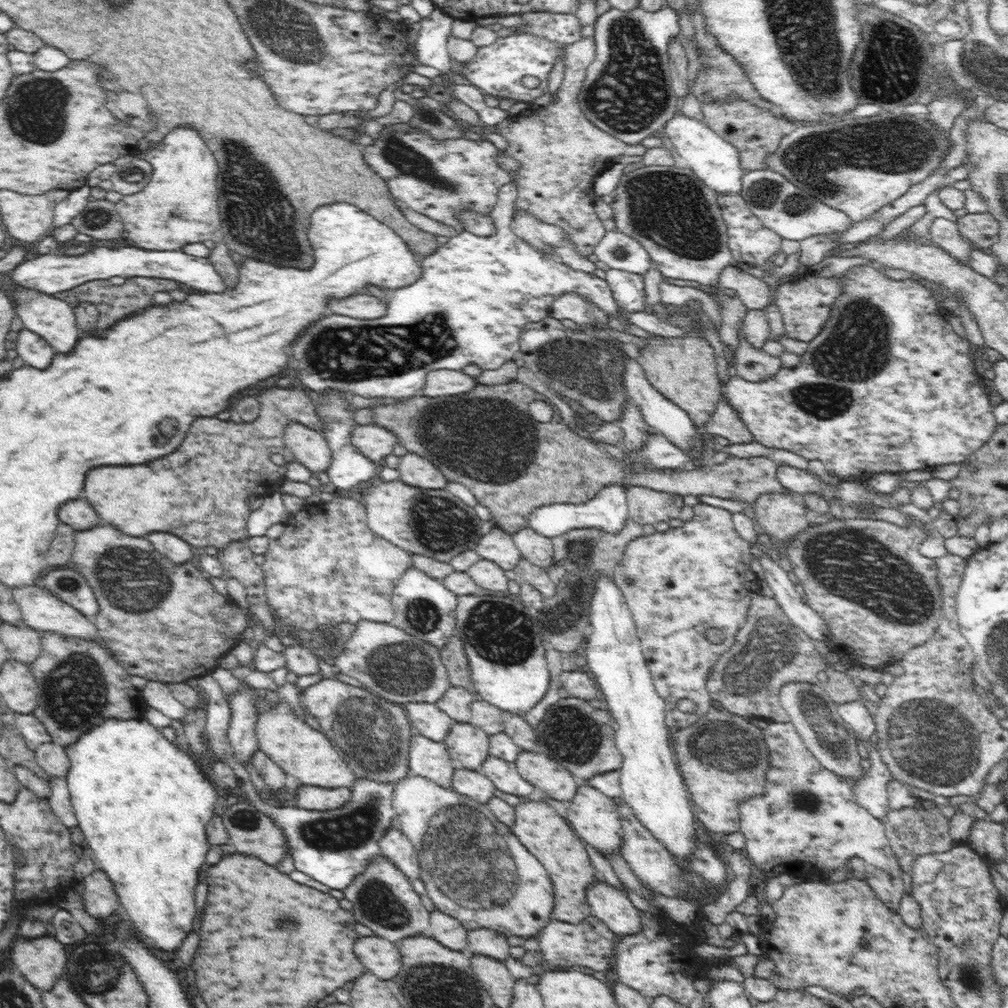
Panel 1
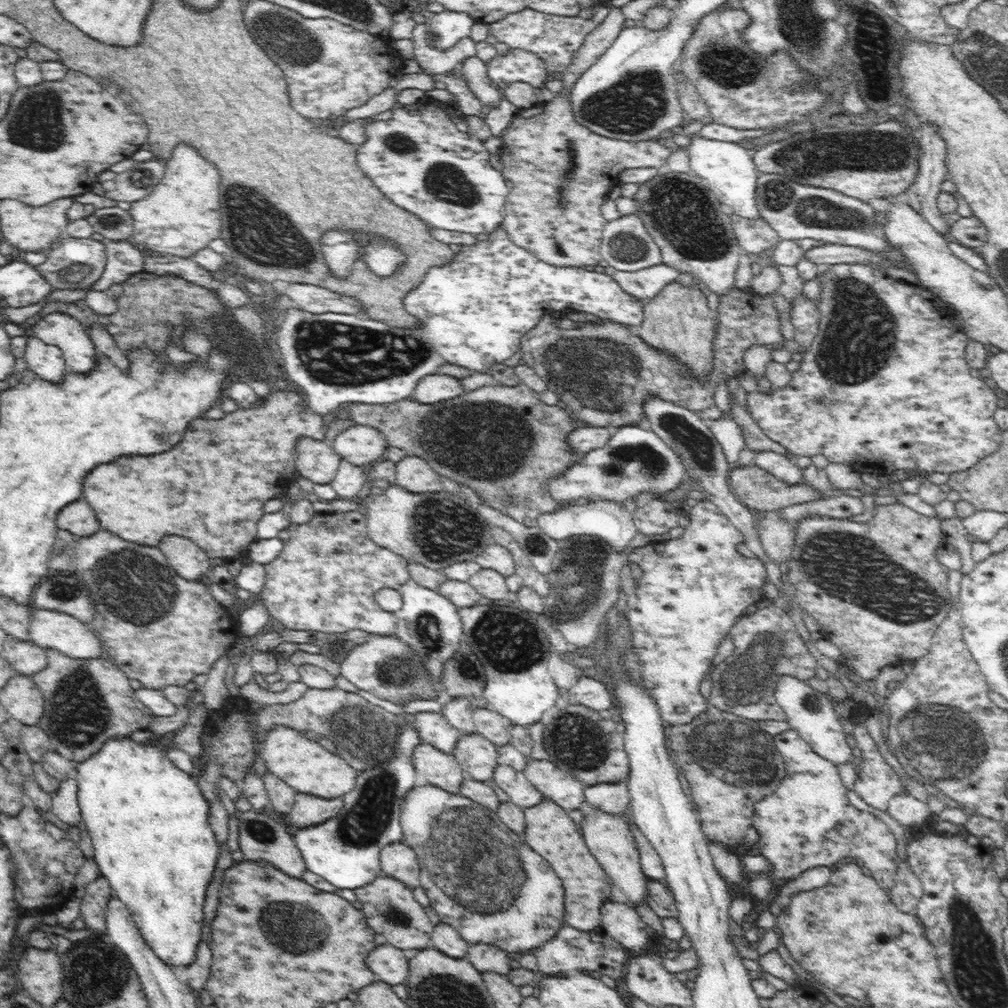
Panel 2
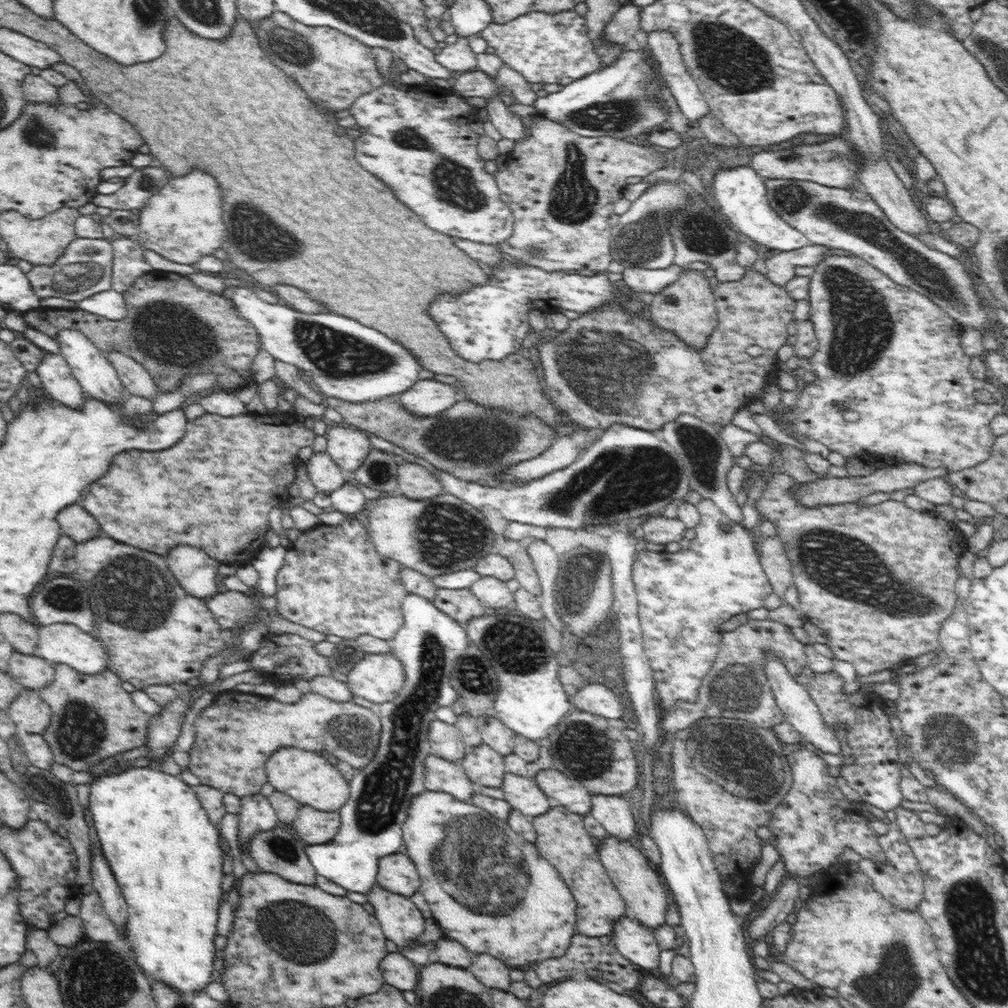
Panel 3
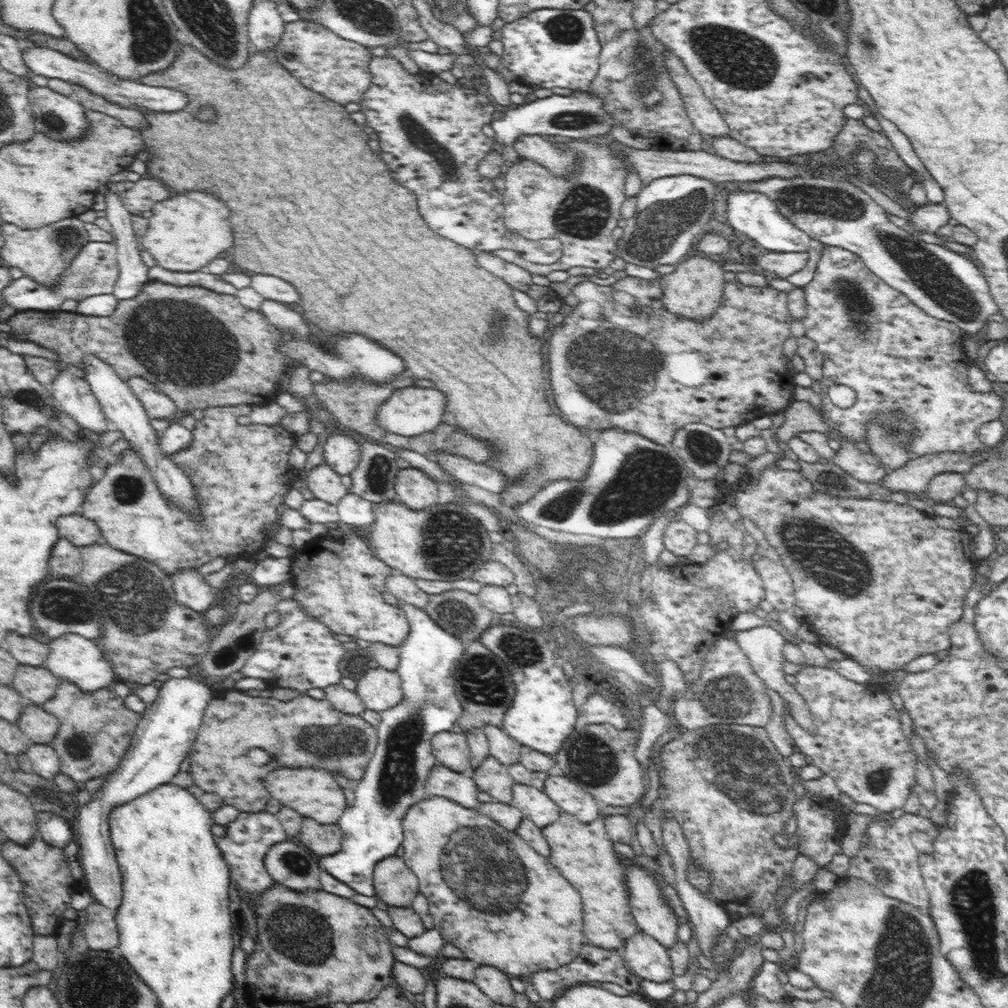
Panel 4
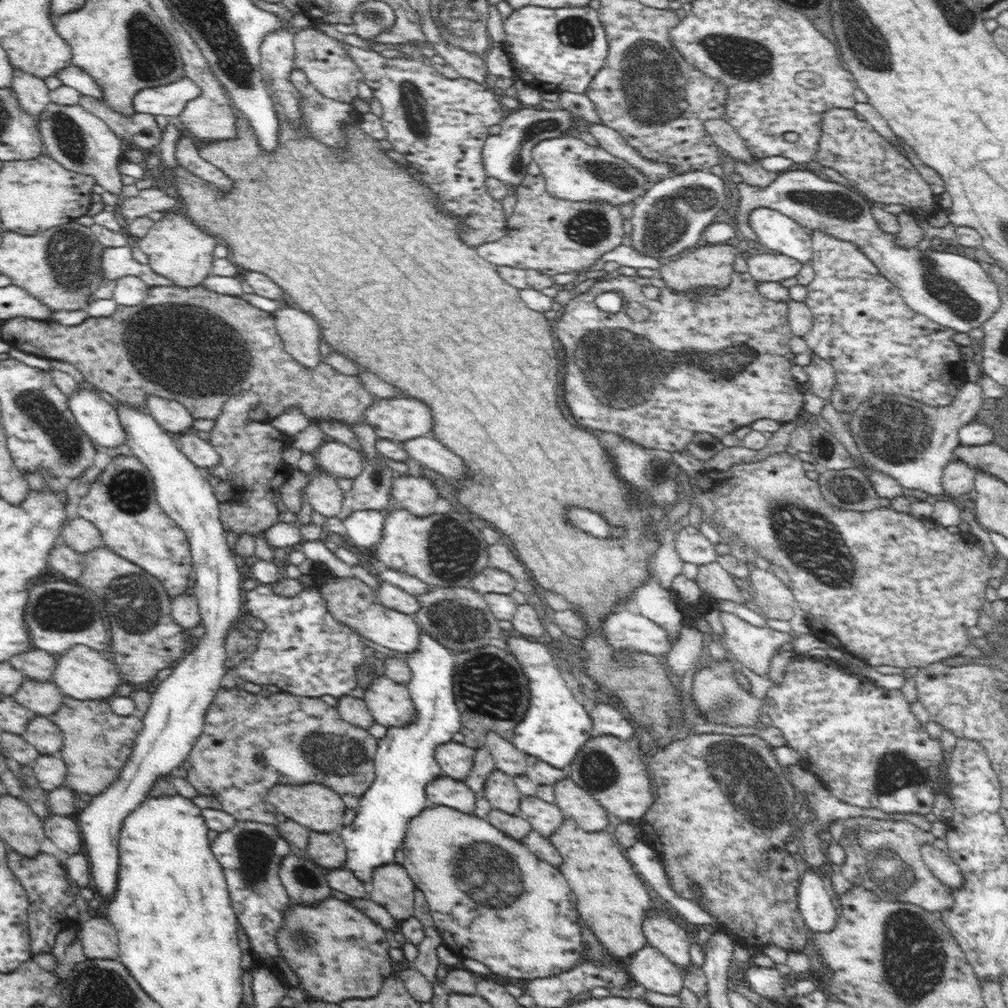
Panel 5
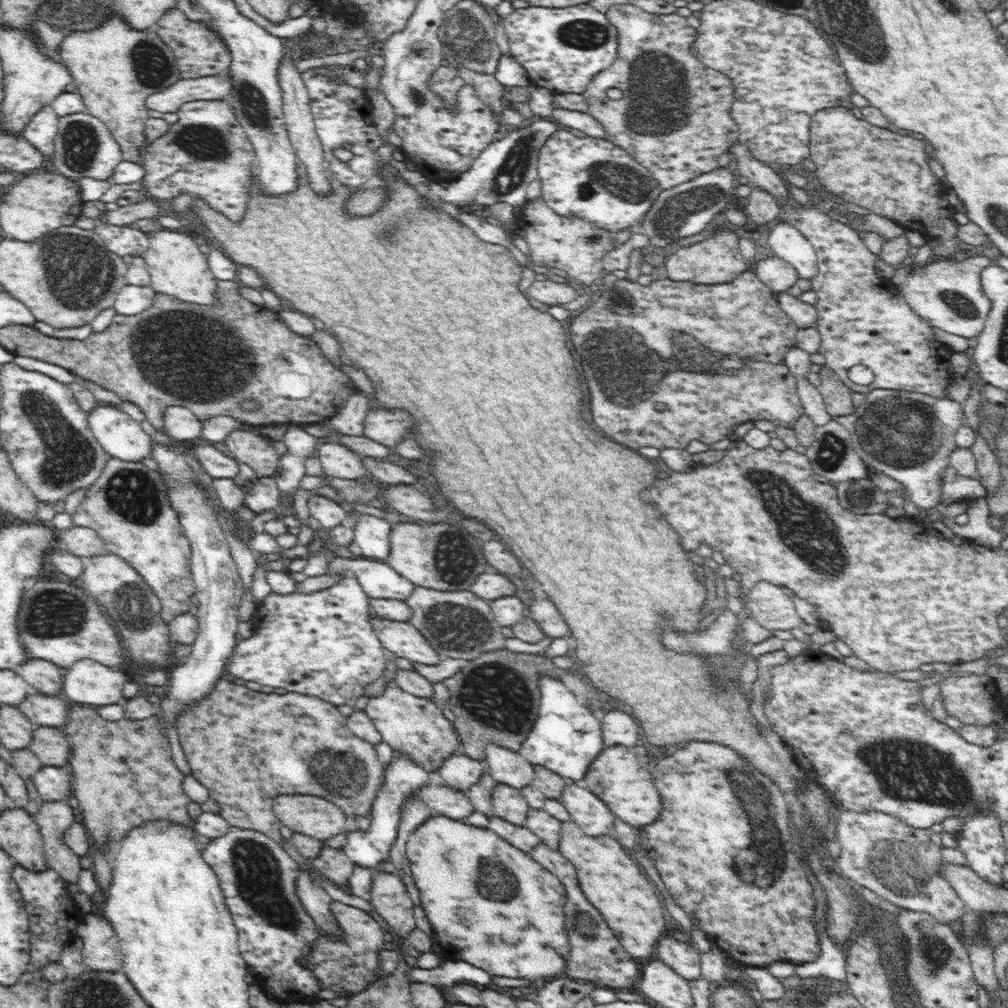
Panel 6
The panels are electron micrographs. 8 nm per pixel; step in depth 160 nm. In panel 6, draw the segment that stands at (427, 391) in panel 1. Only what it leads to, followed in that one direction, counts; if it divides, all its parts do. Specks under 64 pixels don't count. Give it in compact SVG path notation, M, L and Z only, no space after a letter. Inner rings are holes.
M370 408L364 422L364 436L394 448L400 440L409 438L414 421L404 410Z

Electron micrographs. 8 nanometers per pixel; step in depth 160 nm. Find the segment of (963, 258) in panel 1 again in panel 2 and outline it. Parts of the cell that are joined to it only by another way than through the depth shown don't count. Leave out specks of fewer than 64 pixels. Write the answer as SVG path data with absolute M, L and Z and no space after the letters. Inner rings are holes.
M922 124L922 135L918 137L921 156L917 161L917 174L914 191L921 204L921 215L940 234L949 232L951 225L938 209L937 198L941 193L942 182L948 178L946 163L946 142L942 140L936 125Z

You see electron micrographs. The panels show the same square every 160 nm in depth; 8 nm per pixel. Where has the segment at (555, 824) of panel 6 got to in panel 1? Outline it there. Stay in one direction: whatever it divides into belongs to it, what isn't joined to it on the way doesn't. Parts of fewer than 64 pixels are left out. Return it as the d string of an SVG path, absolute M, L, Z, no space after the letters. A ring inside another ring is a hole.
M490 754L478 771L487 776L502 792L524 798L535 798L538 793L535 786L518 772L515 762L505 761Z

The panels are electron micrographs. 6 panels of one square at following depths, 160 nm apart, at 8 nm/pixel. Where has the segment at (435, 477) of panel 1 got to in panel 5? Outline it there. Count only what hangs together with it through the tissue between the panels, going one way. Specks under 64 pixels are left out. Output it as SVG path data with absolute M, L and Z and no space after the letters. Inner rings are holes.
M398 475L392 482L391 497L413 515L427 517L434 512L434 504L440 496L430 479Z

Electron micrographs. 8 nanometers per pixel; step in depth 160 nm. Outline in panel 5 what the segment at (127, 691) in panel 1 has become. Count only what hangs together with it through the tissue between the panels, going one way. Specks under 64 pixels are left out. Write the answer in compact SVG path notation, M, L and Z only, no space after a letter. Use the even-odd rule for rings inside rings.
M65 695L61 707L49 719L64 732L63 744L58 754L67 770L63 785L79 794L83 792L92 796L101 793L117 779L142 727L138 713L129 716L115 714L109 699L83 701L68 695Z

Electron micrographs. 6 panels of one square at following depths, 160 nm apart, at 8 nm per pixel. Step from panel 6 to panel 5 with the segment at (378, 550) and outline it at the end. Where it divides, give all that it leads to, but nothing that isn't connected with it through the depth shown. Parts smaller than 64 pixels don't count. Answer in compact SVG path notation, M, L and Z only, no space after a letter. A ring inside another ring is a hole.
M355 510L344 520L347 540L360 548L377 545L383 533L385 512L377 510Z

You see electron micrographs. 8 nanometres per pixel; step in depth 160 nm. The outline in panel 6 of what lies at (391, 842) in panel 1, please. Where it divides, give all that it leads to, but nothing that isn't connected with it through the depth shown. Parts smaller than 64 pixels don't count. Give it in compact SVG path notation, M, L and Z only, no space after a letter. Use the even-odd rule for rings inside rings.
M390 868L377 871L372 879L371 900L374 910L394 930L394 936L407 937L416 928L413 901L404 882Z

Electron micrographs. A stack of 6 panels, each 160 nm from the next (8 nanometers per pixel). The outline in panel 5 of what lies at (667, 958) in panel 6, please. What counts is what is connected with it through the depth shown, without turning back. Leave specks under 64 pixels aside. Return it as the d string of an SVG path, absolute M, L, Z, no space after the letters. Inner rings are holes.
M651 908L649 917L642 923L642 930L647 944L655 946L673 964L684 969L692 964L689 953L692 940L687 929L681 928L666 914L657 914Z

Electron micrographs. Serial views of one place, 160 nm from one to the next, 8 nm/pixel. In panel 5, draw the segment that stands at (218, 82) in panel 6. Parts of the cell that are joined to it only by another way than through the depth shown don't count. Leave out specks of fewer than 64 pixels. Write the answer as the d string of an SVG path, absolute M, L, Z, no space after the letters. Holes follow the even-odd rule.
M185 77L170 84L139 90L132 99L132 108L136 113L176 119L200 91L195 82Z

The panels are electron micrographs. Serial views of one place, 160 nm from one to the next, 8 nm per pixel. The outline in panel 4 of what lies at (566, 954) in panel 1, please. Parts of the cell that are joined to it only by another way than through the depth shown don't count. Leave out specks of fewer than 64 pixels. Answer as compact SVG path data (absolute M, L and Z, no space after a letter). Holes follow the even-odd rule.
M586 941L586 943L582 945L578 956L573 958L570 964L566 964L566 966L562 966L556 970L540 970L534 972L532 985L541 1000L550 1000L551 1002L554 1002L556 998L562 996L563 992L568 988L587 982L612 983L620 985L622 988L626 988L626 990L634 990L634 992L636 992L638 988L641 988L641 980L627 967L621 951L622 950L618 949L600 948Z

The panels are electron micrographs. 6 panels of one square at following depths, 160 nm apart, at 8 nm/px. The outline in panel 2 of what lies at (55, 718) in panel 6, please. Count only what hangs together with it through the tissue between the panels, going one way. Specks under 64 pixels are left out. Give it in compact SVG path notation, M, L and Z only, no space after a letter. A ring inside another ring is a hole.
M9 636L4 643L2 655L18 674L32 676L46 668L48 664L46 651L30 640L20 641Z

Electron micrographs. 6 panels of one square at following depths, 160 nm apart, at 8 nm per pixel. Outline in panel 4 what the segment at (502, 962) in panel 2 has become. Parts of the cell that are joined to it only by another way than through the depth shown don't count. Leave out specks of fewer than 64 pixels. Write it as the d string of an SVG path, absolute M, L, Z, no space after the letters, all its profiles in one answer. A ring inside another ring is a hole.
M478 966L473 982L488 995L492 1002L504 1006L515 1003L515 992L510 986L511 978L498 968Z

